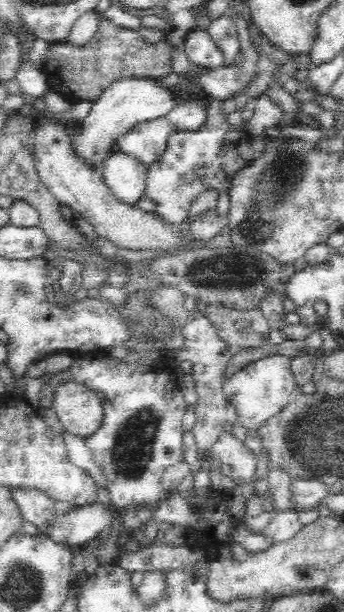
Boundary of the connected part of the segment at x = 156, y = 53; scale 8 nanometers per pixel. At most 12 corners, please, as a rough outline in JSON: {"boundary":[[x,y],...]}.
{"boundary":[[99,19],[84,46],[55,43],[53,93],[95,101],[122,78],[173,72],[165,40]]}

